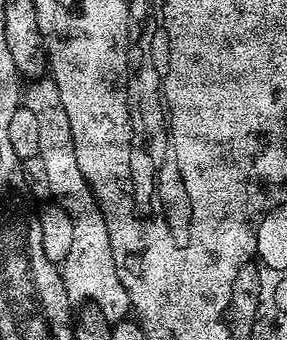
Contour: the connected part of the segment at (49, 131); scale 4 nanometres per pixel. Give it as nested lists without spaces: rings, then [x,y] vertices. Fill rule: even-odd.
[[[51,78],[32,81],[24,89],[23,107],[31,110],[39,122],[37,155],[43,158],[51,197],[63,210],[67,210],[75,226],[71,250],[59,266],[63,286],[70,301],[77,306],[86,302],[94,304],[110,322],[126,319],[131,309],[127,290],[123,290],[123,282],[119,282],[119,274],[115,270],[115,254],[111,254],[111,234],[107,234],[107,222],[95,194],[87,178],[83,178],[83,170],[79,170],[71,138],[71,122],[67,122],[67,110],[63,110],[63,98],[59,98],[59,86],[55,86]]]

